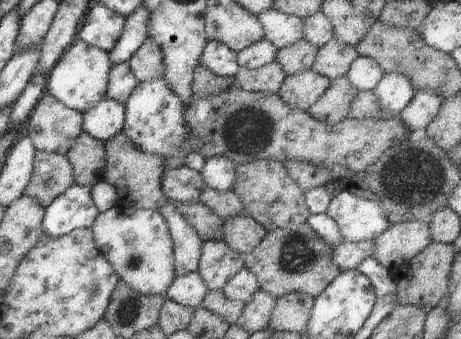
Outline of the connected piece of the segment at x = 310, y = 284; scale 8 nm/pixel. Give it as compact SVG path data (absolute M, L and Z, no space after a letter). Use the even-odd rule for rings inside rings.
M293 224L269 231L255 248L243 255L244 268L255 275L260 290L276 299L291 293L303 293L315 299L342 273L333 263L333 251L334 247L307 224Z

